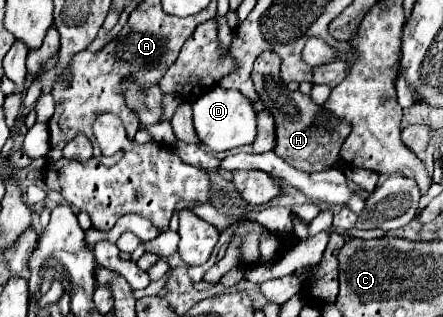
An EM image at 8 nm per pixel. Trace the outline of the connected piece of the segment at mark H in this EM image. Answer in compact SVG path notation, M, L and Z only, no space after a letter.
M267 51L255 59L253 73L251 73L255 91L259 93L259 101L263 101L265 109L269 109L273 119L275 119L275 135L277 135L275 153L299 171L307 171L307 173L325 171L335 161L339 161L341 143L347 137L347 133L351 131L351 127L349 127L349 123L333 119L331 129L325 131L319 125L315 125L313 119L303 119L303 117L315 117L321 107L315 103L293 103L291 95L287 93L287 85L281 81L279 67L281 67L279 55Z

